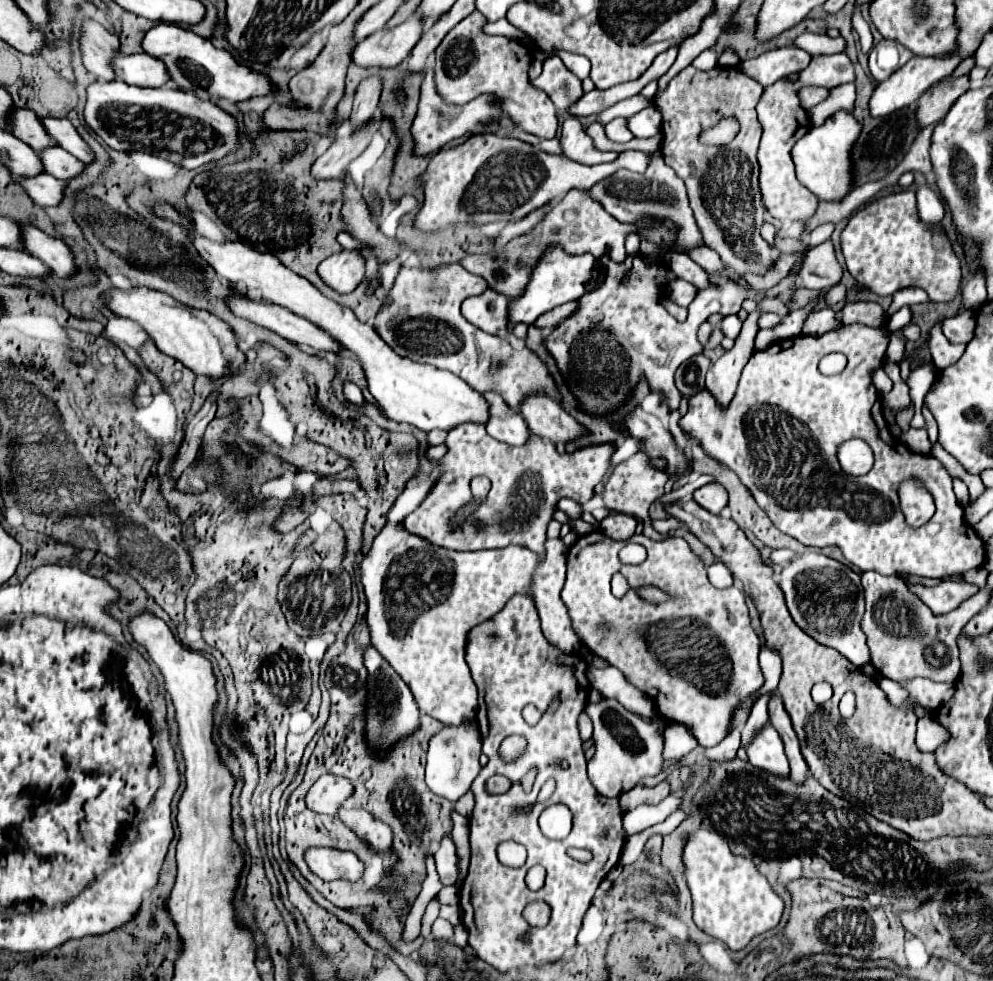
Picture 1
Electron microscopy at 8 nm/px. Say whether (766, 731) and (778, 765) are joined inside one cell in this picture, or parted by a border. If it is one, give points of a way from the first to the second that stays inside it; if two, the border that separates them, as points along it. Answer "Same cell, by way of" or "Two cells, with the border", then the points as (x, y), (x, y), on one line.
Same cell, by way of (774, 748)

